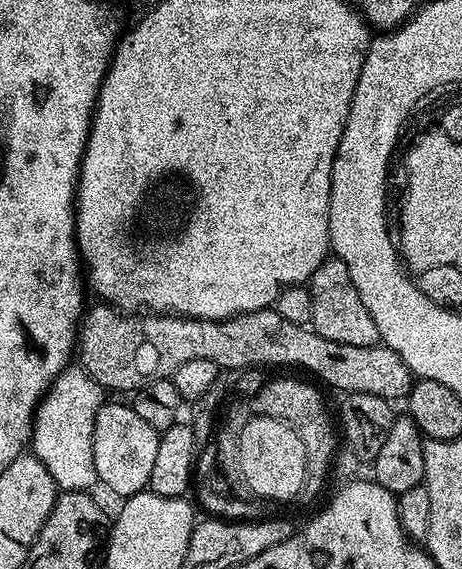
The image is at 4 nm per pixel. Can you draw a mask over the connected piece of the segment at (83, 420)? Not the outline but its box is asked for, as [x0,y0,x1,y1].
[29,365,104,492]

